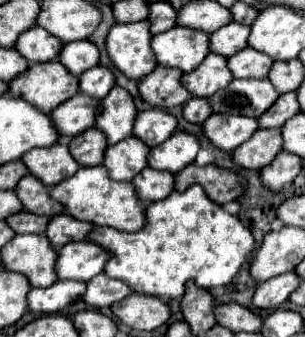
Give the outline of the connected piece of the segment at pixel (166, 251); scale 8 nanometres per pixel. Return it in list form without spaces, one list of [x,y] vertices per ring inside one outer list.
[[[190,185],[184,193],[172,191],[166,199],[150,203],[146,207],[146,225],[136,233],[122,233],[112,227],[94,227],[88,235],[88,241],[100,245],[110,253],[110,259],[104,267],[104,273],[112,279],[120,279],[130,285],[134,293],[142,295],[154,295],[158,299],[178,299],[184,295],[186,281],[194,281],[198,287],[218,287],[230,283],[250,251],[254,249],[254,239],[248,227],[242,225],[242,221],[236,215],[226,213],[220,205],[208,199],[204,195],[204,189],[200,185]]]

